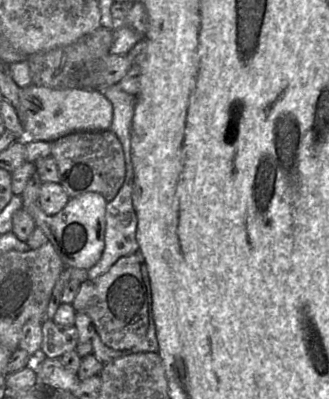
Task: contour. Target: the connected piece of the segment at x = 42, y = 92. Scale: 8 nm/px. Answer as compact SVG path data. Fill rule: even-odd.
M31 84L20 90L19 98L20 110L16 111L28 139L52 142L75 131L107 130L112 124L112 103L102 92L95 89L54 89Z

